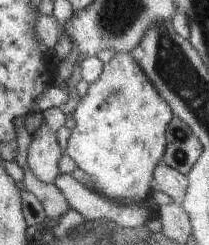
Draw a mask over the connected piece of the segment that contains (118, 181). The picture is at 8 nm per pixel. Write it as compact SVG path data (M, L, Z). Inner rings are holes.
M118 52L112 61L104 64L100 77L89 85L84 96L75 96L71 93L69 97L71 103L68 109L73 114L76 126L71 129L64 153L68 154L68 157L86 173L89 187L100 195L125 206L146 201L153 189L153 171L162 161L167 149L165 131L168 122L175 115L134 61L131 53Z

